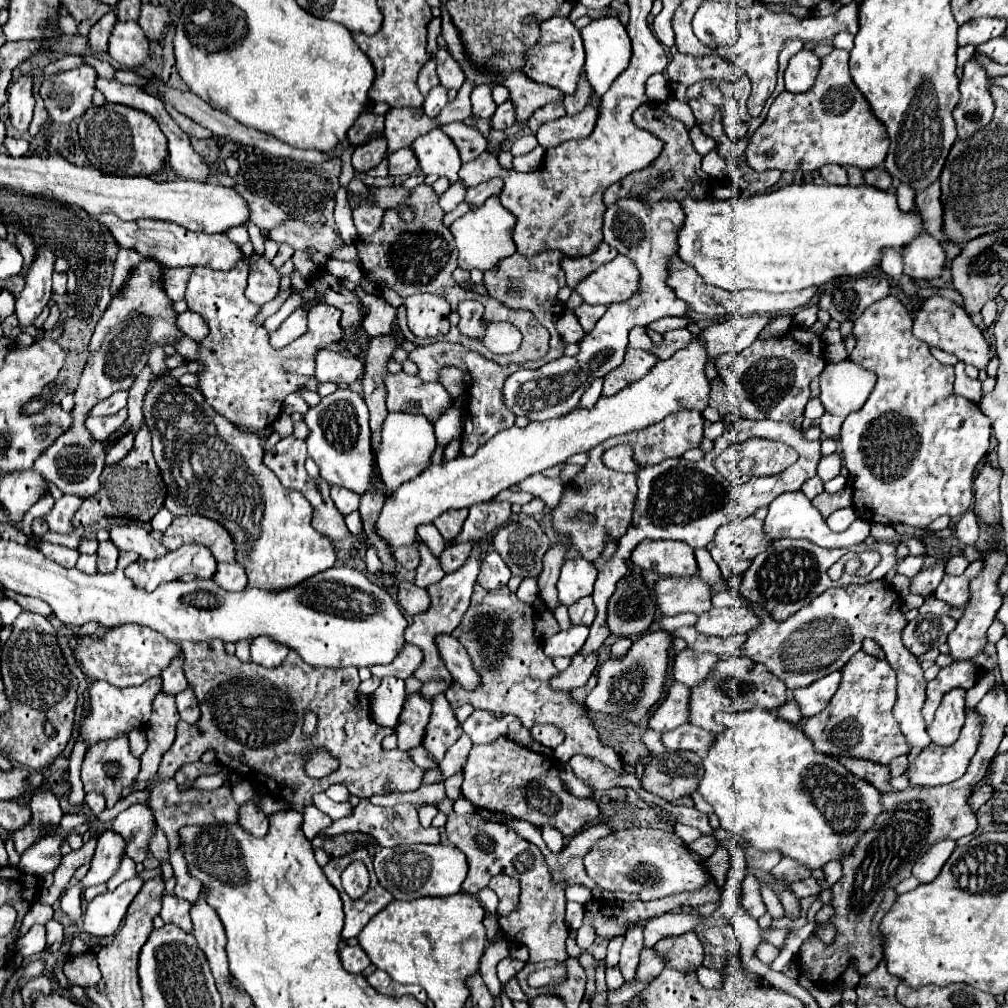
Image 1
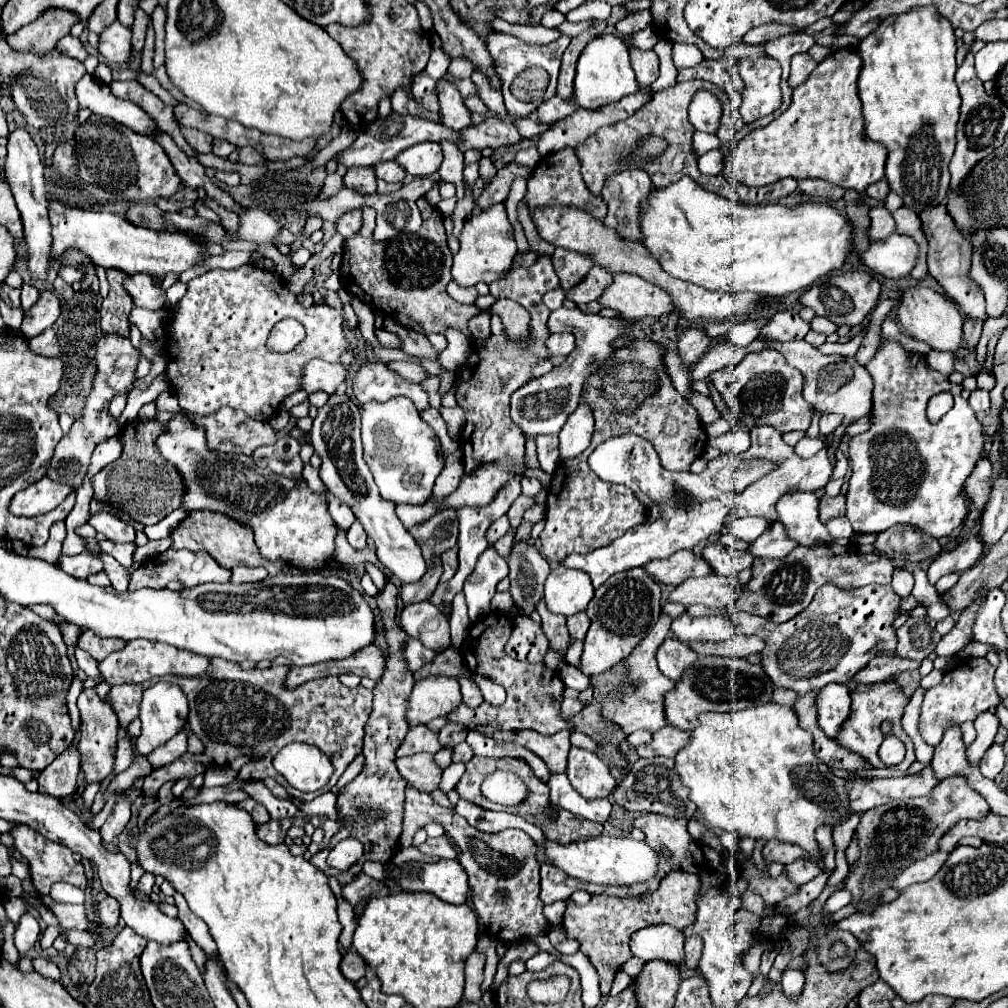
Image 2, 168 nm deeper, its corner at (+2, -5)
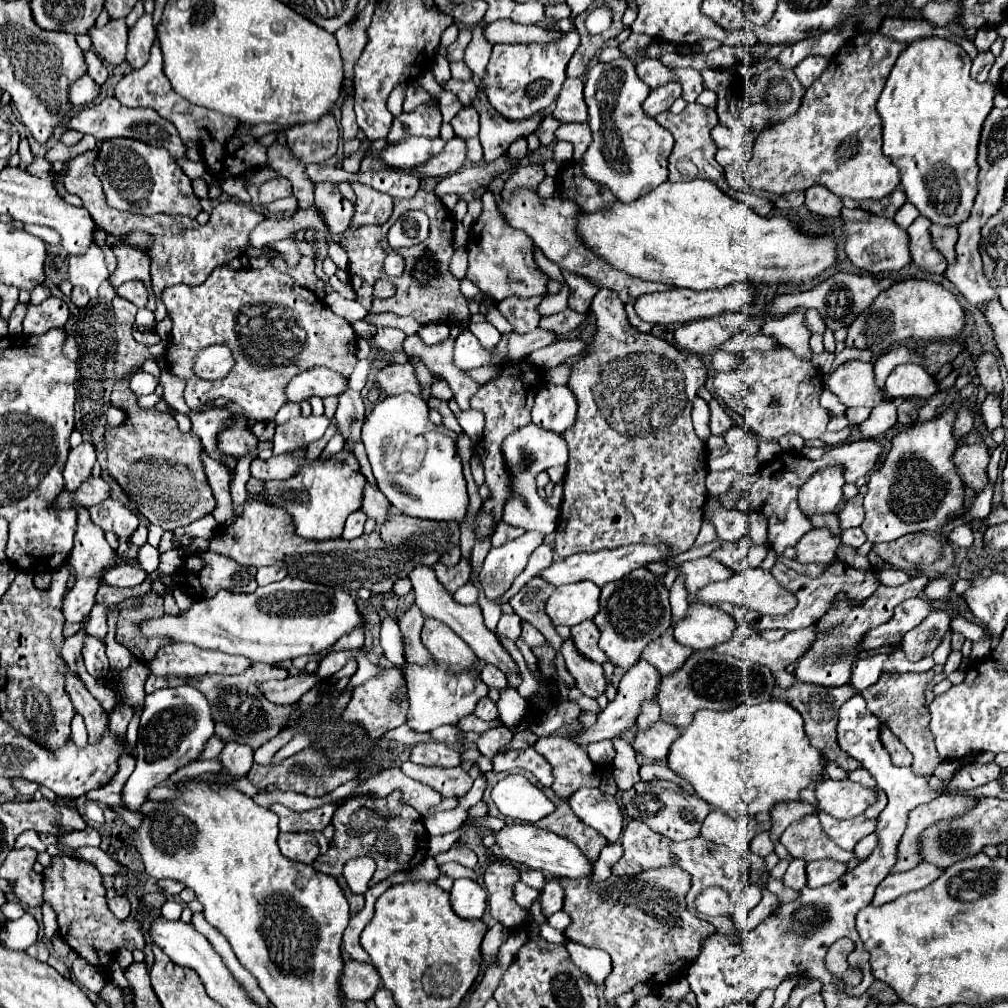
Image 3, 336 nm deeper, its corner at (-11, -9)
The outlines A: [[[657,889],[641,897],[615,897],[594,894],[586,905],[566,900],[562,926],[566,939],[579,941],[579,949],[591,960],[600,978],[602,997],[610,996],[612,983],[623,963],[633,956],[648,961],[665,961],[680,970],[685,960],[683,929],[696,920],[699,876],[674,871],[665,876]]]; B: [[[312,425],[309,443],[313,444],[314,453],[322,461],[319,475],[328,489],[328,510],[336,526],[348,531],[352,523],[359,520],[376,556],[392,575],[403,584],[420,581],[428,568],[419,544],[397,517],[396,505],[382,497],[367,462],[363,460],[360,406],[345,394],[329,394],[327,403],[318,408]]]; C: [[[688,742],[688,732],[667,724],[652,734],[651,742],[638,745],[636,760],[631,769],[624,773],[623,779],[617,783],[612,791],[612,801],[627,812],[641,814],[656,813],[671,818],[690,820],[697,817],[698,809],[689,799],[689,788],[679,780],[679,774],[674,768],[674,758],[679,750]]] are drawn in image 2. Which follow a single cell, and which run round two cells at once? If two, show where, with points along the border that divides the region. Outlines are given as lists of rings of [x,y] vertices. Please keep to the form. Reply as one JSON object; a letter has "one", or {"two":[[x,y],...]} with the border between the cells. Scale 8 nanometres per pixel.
{"A":{"two":[[682,932],[665,923],[639,928],[629,938],[629,950],[633,955]]},"B":{"two":[[328,494],[337,496],[350,509],[356,519]]},"C":{"two":[[637,757],[666,756],[673,758]]}}

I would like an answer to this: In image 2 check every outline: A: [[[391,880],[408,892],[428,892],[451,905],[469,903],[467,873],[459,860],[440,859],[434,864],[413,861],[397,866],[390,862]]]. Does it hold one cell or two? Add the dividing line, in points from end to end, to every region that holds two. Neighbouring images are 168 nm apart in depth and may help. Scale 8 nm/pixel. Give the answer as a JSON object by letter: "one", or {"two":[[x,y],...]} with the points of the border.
{"A":"one"}

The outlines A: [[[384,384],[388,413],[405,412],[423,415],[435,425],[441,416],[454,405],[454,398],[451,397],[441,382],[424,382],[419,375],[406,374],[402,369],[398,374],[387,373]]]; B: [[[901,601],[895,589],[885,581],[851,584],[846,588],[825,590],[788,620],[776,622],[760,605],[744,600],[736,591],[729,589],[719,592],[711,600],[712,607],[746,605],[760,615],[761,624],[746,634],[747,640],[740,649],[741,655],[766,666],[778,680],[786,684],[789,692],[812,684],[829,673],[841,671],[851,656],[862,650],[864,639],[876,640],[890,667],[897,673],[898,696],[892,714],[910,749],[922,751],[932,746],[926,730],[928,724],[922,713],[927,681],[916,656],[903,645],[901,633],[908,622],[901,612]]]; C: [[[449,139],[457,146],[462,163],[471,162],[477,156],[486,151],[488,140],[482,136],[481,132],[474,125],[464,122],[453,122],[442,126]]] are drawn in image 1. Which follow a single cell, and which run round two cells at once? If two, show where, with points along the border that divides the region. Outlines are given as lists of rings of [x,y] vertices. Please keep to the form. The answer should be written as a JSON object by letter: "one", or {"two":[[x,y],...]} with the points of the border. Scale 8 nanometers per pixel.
{"A":"one","B":"one","C":"one"}

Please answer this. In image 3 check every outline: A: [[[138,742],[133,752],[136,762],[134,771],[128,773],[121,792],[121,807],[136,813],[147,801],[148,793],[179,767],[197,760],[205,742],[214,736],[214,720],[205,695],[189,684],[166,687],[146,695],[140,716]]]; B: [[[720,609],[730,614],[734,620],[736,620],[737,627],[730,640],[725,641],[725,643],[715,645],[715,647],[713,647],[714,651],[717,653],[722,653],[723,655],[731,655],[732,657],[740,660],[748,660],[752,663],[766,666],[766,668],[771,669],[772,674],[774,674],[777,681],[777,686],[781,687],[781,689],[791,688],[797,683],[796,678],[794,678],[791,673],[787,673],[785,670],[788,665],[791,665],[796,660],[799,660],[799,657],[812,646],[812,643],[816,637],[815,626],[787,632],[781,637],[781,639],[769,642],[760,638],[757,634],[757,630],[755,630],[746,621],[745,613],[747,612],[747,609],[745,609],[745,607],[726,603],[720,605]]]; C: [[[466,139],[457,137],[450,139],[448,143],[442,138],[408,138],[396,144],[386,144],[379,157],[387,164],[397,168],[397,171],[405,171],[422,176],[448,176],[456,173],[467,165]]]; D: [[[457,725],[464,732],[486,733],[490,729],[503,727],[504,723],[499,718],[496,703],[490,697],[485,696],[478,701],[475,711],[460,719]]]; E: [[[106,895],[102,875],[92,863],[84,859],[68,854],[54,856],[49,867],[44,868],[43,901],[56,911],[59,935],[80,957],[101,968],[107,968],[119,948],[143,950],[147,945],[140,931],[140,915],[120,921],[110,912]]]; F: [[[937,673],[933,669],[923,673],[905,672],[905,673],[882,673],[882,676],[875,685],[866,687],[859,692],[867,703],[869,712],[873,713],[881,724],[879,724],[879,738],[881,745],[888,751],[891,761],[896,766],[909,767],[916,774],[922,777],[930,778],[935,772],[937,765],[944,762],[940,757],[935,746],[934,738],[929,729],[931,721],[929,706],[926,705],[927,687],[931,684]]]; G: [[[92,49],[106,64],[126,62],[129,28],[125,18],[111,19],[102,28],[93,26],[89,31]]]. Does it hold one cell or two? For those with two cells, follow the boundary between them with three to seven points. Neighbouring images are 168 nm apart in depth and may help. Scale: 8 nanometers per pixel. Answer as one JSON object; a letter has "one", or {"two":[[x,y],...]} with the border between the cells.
{"A":"one","B":"one","C":{"two":[[446,143],[426,163],[403,170]]},"D":{"two":[[473,713],[484,720],[499,718]]},"E":"one","F":{"two":[[881,723],[883,722],[909,750],[912,755],[911,767]]},"G":"one"}

